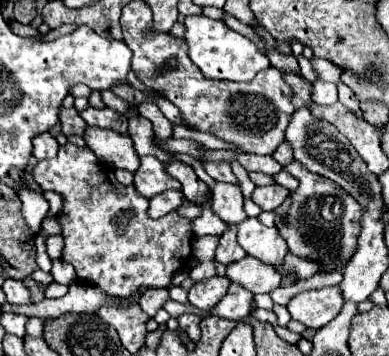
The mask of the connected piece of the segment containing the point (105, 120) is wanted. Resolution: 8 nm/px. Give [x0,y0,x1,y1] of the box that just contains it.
[80,108,130,138]

